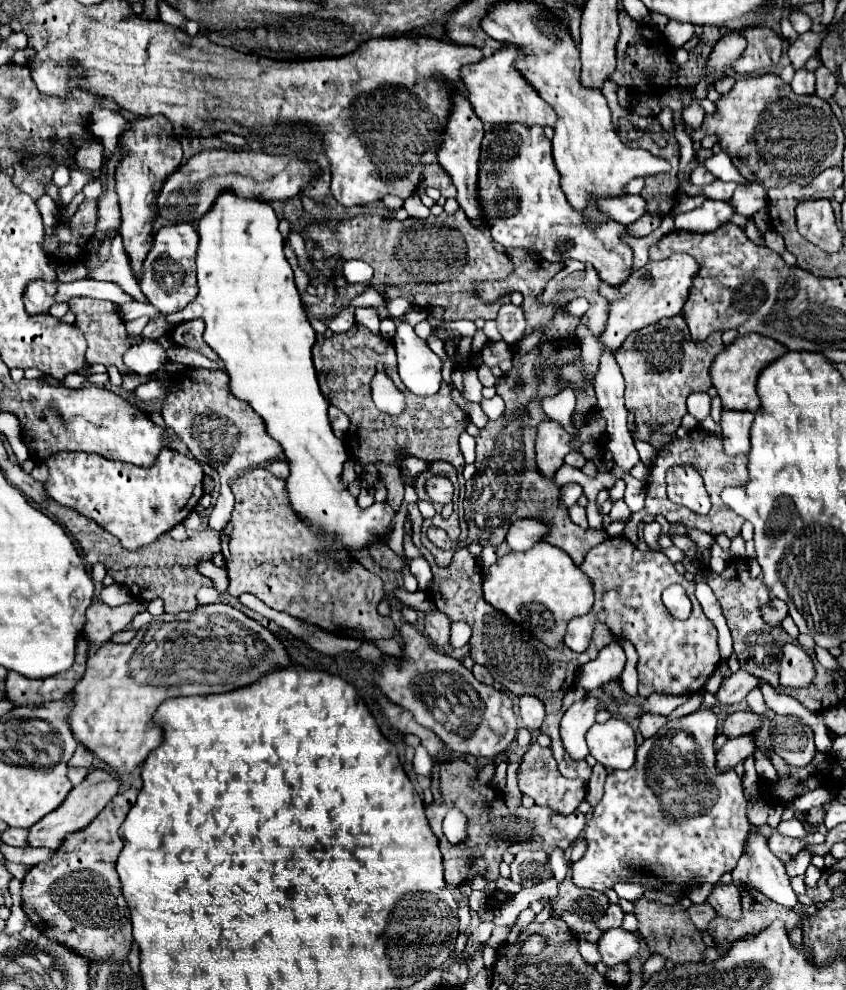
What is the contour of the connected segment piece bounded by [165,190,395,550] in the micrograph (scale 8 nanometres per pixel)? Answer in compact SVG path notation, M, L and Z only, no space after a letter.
M223 190L217 200L213 202L211 210L199 220L197 224L197 232L199 232L199 250L197 250L197 280L199 280L199 294L197 298L183 310L165 315L169 323L179 325L181 323L201 318L205 322L205 334L203 334L203 340L219 354L219 358L223 360L225 364L225 370L231 378L231 390L237 398L241 400L247 400L253 410L265 420L265 426L267 426L267 432L283 446L283 452L289 460L289 466L291 466L291 474L287 478L287 490L289 490L289 500L291 500L291 506L293 510L301 516L301 518L307 518L307 522L317 530L325 530L329 532L329 538L331 538L331 544L333 548L343 548L343 550L357 550L357 548L365 548L369 546L369 542L375 542L375 540L381 540L387 532L389 532L389 526L391 526L391 520L395 516L395 510L386 502L380 502L380 506L370 506L361 510L357 506L357 500L349 494L347 486L343 486L339 482L339 474L343 470L343 462L347 460L347 452L345 452L345 446L339 438L335 438L335 434L331 432L331 426L329 426L329 418L327 418L327 408L329 408L329 402L325 402L321 390L319 390L319 384L317 384L317 378L315 378L315 368L313 368L313 360L311 360L311 346L315 344L315 330L311 328L309 320L307 320L307 314L303 310L303 304L301 304L301 296L295 288L295 278L293 278L293 268L291 264L287 262L285 258L285 252L283 252L283 236L279 232L279 220L275 216L275 210L271 208L269 202L261 202L261 198L243 198L243 196L237 196L233 190Z

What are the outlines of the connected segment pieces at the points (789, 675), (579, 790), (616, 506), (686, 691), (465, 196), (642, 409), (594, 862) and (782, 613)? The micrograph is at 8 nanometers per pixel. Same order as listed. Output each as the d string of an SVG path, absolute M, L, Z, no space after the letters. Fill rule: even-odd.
M785 644L779 682L783 682L783 686L787 688L807 688L813 678L815 678L815 666L811 656L795 644Z
M537 740L531 742L529 750L521 758L521 764L517 770L517 782L519 782L519 790L523 796L529 796L535 800L535 804L549 806L549 808L559 810L563 814L573 812L585 798L585 782L563 778L557 770L557 762L551 754L551 748L541 746Z
M619 500L613 504L609 516L613 521L627 521L631 517L631 512L624 500Z
M617 536L617 538L611 538L611 540L607 538L603 544L589 550L579 568L593 582L595 604L585 616L573 618L569 622L567 634L565 634L567 648L571 648L573 652L585 652L589 642L591 642L591 634L595 630L595 624L605 624L617 640L631 640L631 644L635 646L635 650L639 654L639 662L637 662L639 694L643 698L649 698L653 692L671 694L671 696L689 696L689 694L693 694L693 692L697 692L705 686L705 682L715 672L715 668L721 660L719 648L717 648L717 630L715 630L713 622L703 614L701 604L695 598L695 584L689 582L685 576L677 574L677 570L673 568L673 562L663 552L653 552L653 550L641 552L629 540L625 540L623 536ZM671 584L685 586L687 596L693 602L693 612L687 620L673 618L669 614L669 610L665 608L665 604L661 602L661 592Z
M463 96L453 98L453 114L449 116L449 126L445 130L445 142L441 144L441 154L439 154L439 164L447 170L451 176L455 188L457 188L457 202L465 210L467 218L477 224L477 228L485 228L485 222L477 218L481 210L477 210L477 154L479 146L483 140L483 122L473 114L471 104Z
M681 314L627 336L621 350L615 352L615 360L625 378L625 408L635 416L633 440L643 440L657 452L673 442L673 434L687 414L687 396L711 388L709 366L723 348L721 332L711 334L705 342L693 342Z
M711 710L671 720L637 748L637 760L629 770L615 770L607 776L605 794L585 826L587 850L581 860L571 864L575 886L607 892L617 882L633 882L649 890L663 892L665 886L681 894L697 884L717 884L725 872L737 866L751 822L747 818L741 778L735 770L725 774L715 770L715 728L717 716Z
M771 598L771 604L763 610L763 618L767 624L781 624L781 620L787 616L787 606L779 598Z

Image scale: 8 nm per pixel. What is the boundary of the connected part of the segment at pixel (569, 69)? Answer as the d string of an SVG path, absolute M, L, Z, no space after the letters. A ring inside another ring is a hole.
M497 2L491 14L483 18L483 30L499 40L515 46L529 46L531 54L517 60L517 68L525 74L527 82L537 88L539 96L559 114L553 126L553 158L561 174L561 188L573 210L585 212L589 200L621 198L625 184L633 178L647 178L671 168L669 162L653 156L643 148L629 148L621 142L611 122L611 112L599 90L585 90L579 84L579 50L569 38L561 22L549 18L543 6L535 2Z

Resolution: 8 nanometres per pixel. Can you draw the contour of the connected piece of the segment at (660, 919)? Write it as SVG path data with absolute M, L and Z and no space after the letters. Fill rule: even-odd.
M641 896L635 902L635 916L639 920L639 934L647 942L651 954L661 954L673 964L687 964L687 962L701 962L705 954L705 942L701 940L701 932L693 926L685 912L659 906L657 902L647 900Z

